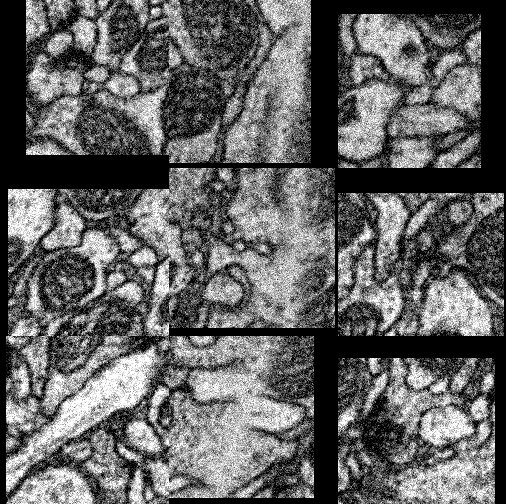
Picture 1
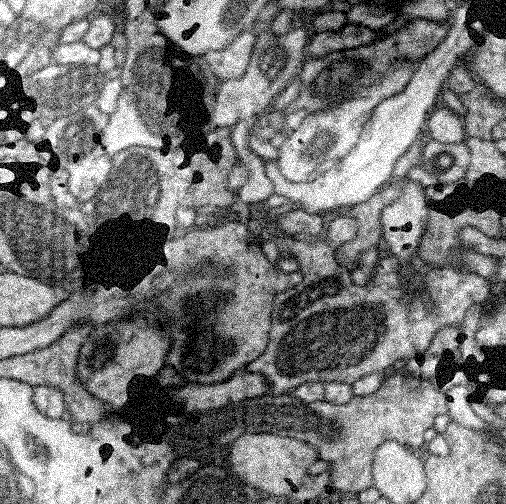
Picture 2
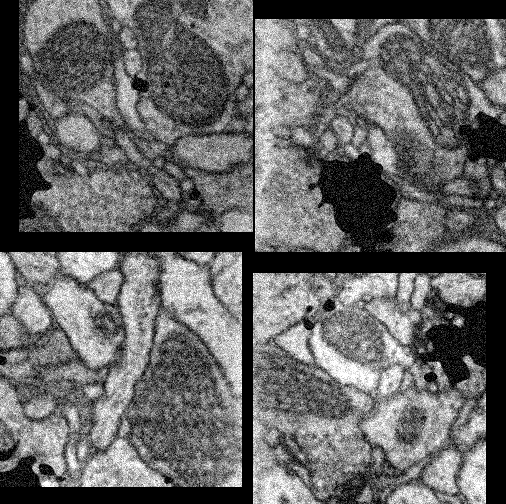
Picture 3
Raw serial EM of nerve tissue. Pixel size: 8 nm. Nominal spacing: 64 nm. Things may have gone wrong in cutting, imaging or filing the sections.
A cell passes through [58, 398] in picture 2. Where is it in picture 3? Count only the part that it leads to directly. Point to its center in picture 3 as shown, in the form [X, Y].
[107, 286]

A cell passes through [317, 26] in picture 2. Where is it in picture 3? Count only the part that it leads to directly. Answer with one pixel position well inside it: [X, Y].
[499, 88]

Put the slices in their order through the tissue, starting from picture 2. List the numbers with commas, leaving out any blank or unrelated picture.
2, 1, 3

